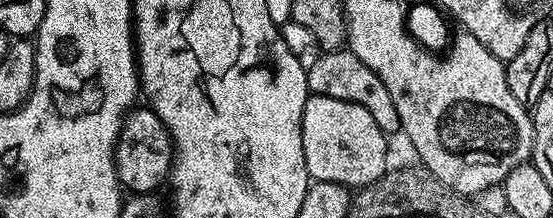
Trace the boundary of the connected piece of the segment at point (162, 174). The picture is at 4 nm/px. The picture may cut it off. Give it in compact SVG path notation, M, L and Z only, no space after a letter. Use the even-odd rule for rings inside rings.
M134 107L125 115L121 134L113 152L117 174L122 186L130 194L153 193L161 184L166 184L173 167L173 140L165 124L151 107Z

